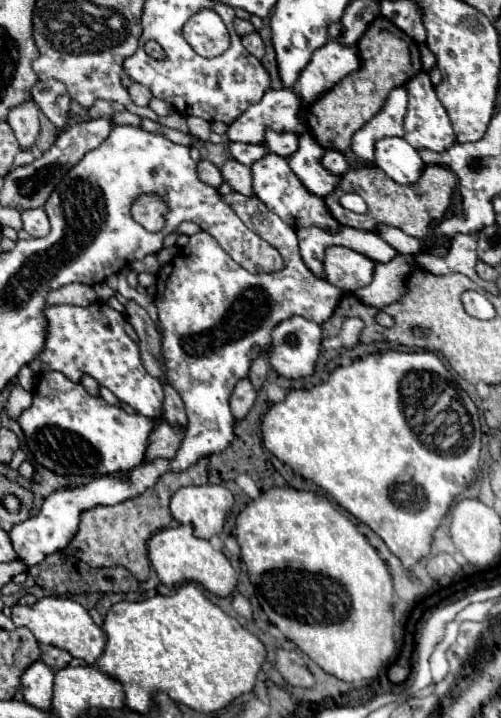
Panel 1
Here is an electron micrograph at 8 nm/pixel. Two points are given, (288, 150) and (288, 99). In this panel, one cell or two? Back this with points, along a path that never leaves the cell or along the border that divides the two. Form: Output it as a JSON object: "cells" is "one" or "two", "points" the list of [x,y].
{"cells":"two","points":[[264,143],[266,130],[269,129],[280,132],[295,132],[299,135]]}

